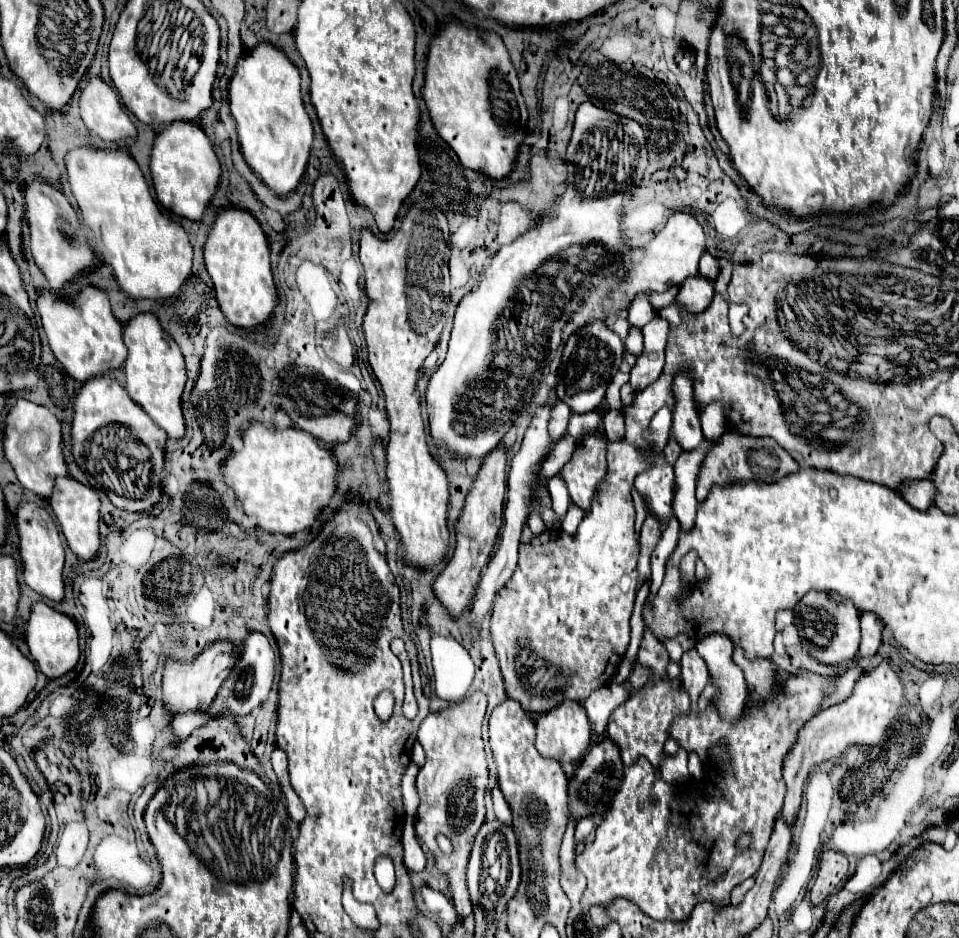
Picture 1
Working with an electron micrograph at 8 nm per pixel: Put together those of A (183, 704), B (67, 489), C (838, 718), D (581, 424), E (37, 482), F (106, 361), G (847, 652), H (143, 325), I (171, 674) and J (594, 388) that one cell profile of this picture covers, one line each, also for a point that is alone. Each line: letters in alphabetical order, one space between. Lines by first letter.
A I
B
C
D
E
F
G
H
J

